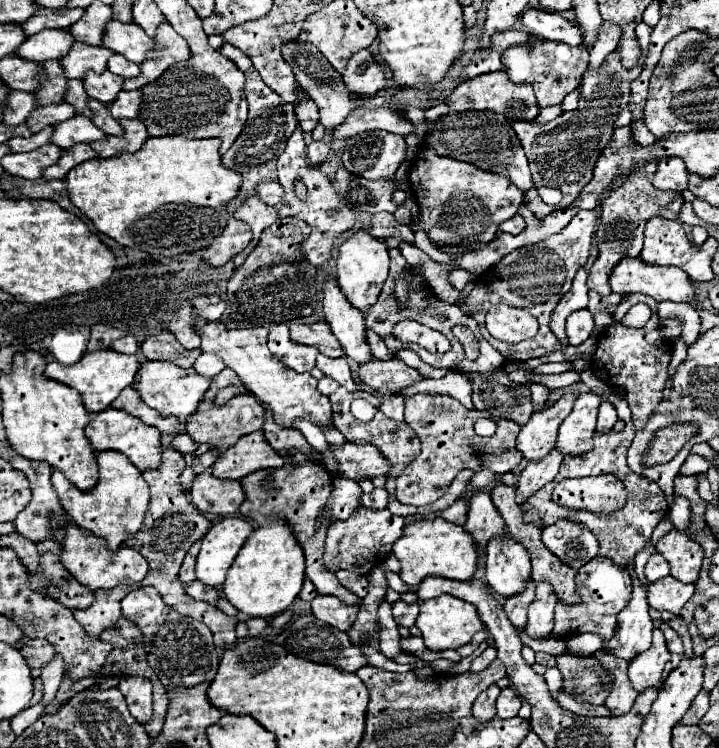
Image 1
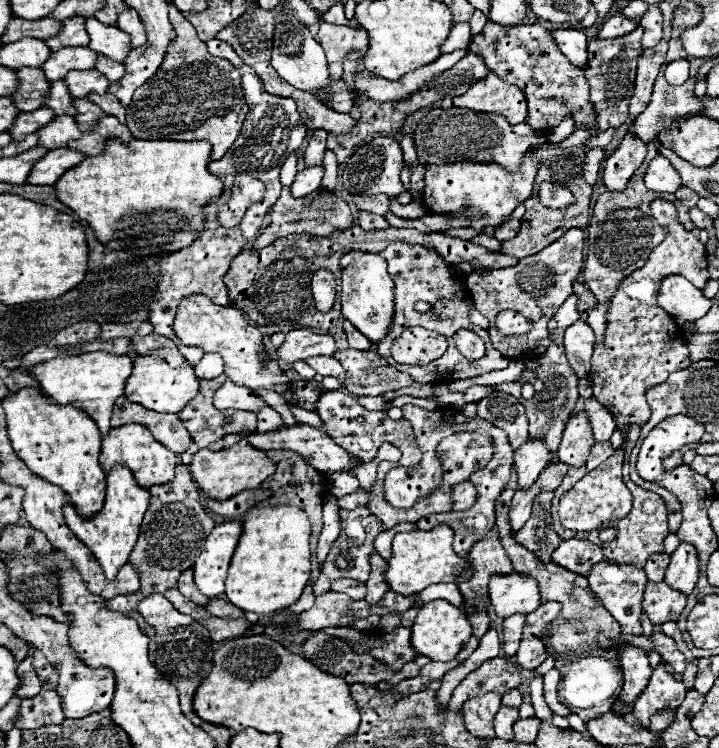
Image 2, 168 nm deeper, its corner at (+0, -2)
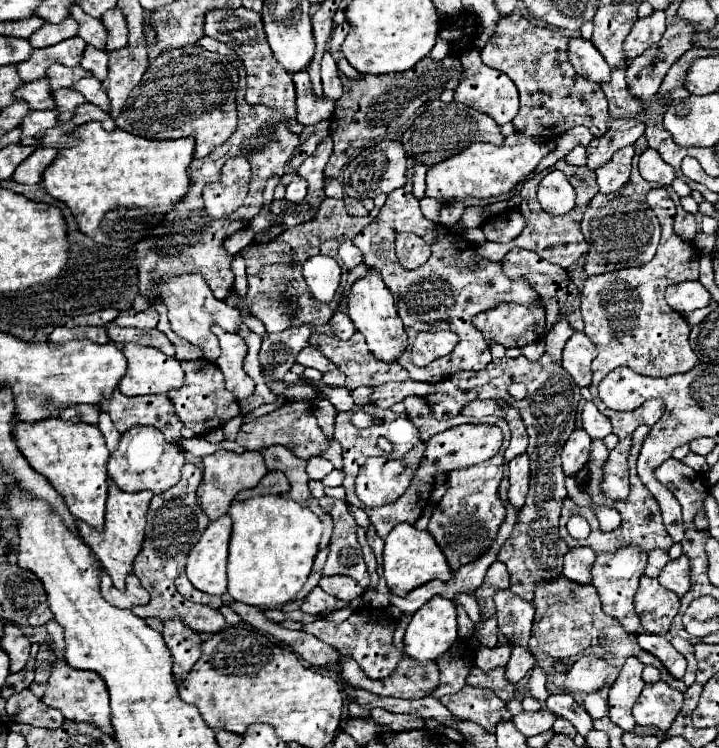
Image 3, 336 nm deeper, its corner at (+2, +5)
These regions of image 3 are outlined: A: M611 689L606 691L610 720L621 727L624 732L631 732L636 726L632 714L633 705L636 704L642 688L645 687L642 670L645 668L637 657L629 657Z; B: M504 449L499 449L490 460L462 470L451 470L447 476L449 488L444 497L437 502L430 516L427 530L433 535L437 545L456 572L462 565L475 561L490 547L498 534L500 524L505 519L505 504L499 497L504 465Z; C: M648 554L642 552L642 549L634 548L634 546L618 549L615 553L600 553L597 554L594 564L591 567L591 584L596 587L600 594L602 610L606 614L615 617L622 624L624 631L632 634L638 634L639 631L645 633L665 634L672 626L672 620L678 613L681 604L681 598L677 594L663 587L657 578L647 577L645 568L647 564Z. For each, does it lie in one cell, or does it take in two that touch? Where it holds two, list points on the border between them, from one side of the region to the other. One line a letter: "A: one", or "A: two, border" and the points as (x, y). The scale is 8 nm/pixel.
A: one
B: one
C: two, border (644, 574), (638, 580), (633, 597), (633, 604), (640, 619), (641, 630)

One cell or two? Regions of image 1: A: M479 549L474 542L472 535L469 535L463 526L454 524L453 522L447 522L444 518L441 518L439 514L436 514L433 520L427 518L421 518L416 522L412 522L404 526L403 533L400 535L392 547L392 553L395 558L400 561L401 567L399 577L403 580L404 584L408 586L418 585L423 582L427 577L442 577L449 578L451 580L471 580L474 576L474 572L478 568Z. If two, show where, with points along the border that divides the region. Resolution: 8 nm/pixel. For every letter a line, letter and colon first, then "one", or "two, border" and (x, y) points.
A: one

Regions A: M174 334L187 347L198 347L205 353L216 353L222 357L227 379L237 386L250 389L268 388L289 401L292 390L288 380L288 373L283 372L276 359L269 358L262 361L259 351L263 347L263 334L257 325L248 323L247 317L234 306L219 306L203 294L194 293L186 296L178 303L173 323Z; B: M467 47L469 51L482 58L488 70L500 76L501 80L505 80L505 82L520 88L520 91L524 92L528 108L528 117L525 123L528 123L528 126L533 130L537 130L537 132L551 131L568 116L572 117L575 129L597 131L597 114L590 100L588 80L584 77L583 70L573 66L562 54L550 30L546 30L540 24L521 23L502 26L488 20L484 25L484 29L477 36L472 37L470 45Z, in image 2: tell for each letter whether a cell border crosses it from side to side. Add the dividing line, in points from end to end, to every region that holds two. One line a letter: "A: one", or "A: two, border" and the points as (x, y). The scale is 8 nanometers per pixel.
A: one
B: one

